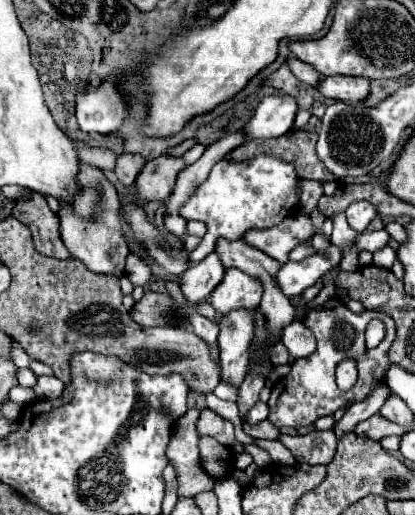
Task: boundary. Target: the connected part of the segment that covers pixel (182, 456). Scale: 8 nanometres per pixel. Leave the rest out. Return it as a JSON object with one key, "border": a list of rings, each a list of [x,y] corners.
{"border":[[[189,409],[173,427],[173,437],[169,441],[169,465],[175,467],[179,487],[179,497],[195,497],[199,491],[213,489],[213,479],[199,467],[197,449],[197,419],[199,409]]]}

